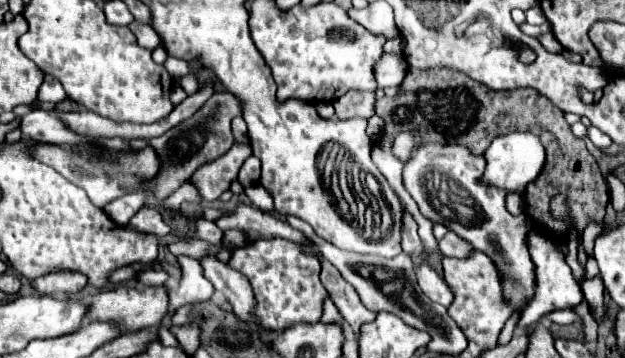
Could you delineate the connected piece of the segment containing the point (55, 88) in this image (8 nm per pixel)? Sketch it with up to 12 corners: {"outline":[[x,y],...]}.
{"outline":[[52,74],[44,76],[40,102],[62,102],[66,98],[62,84]]}

